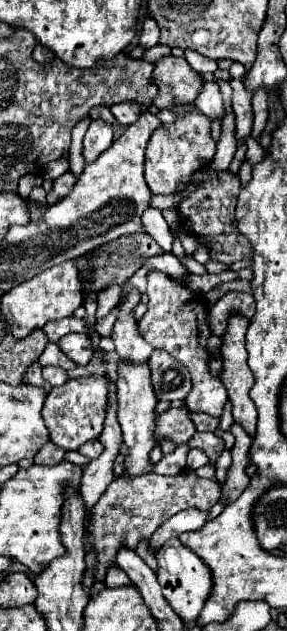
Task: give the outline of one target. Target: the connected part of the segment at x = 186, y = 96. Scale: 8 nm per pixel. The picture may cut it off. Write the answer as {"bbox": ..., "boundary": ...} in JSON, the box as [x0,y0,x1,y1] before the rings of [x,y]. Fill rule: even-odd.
{"bbox":[153,55,203,109],"boundary":[[[173,55],[155,61],[153,83],[159,87],[159,95],[153,99],[157,109],[173,109],[175,105],[193,103],[203,85],[189,63],[183,57]]]}

